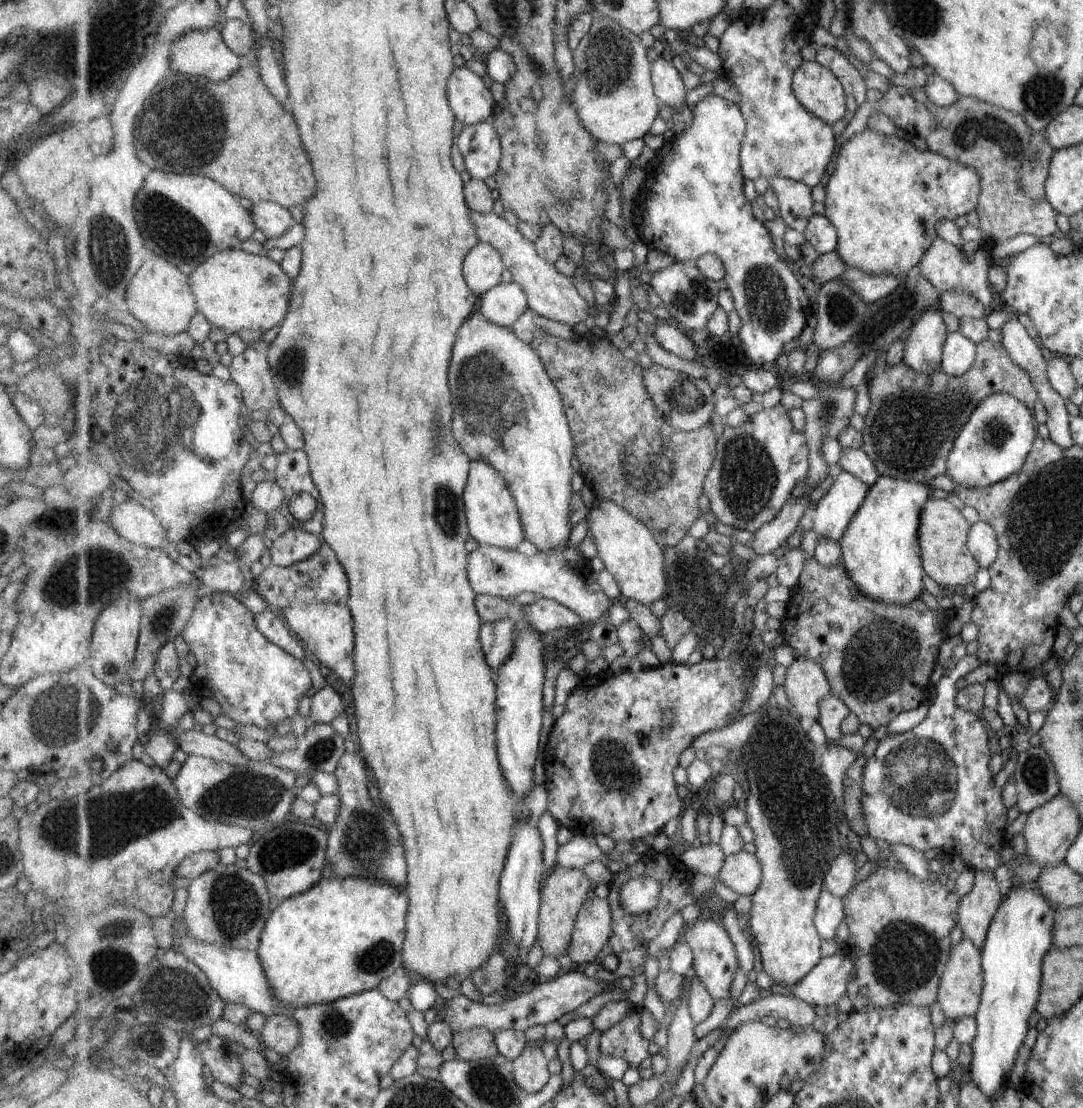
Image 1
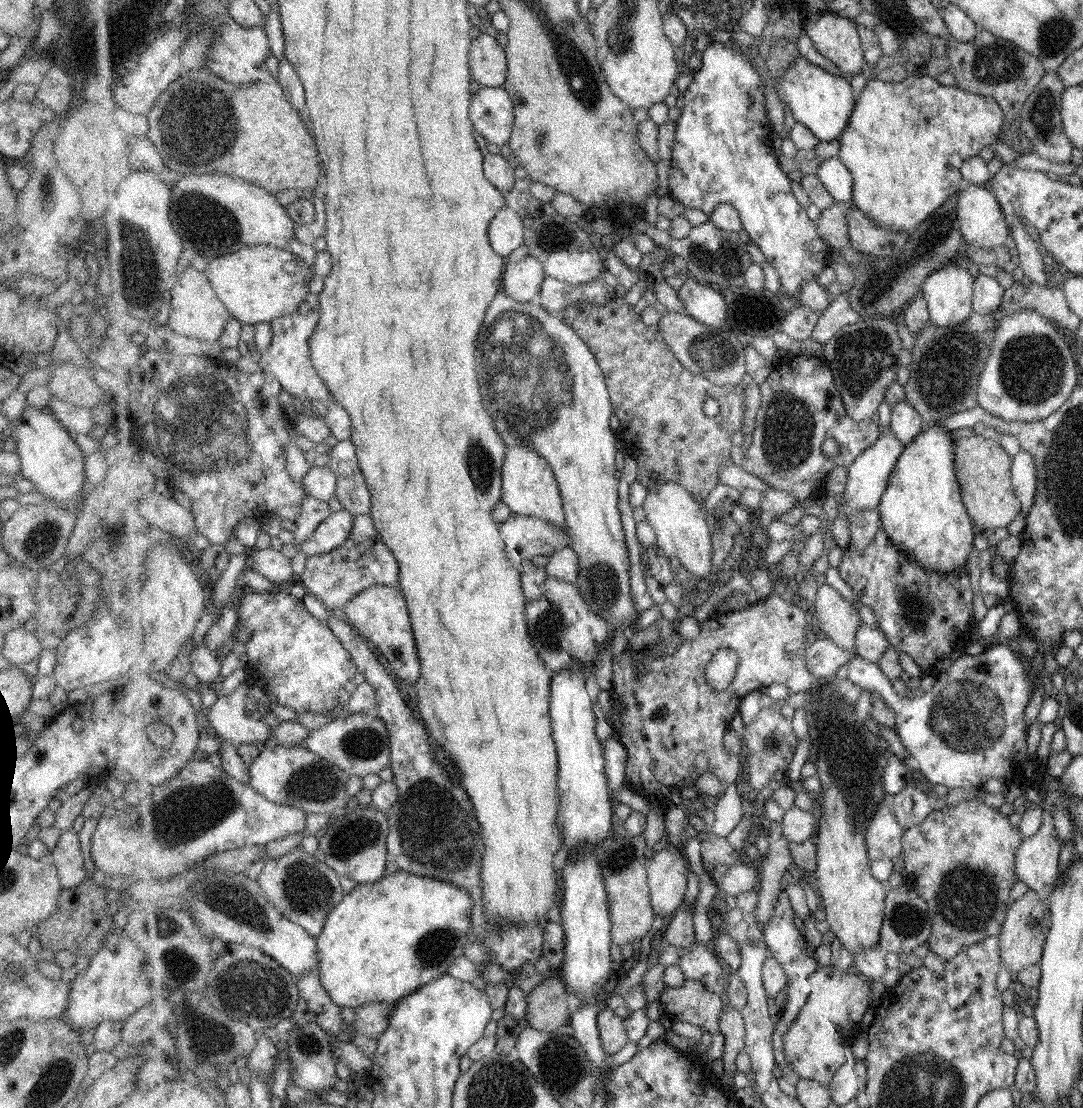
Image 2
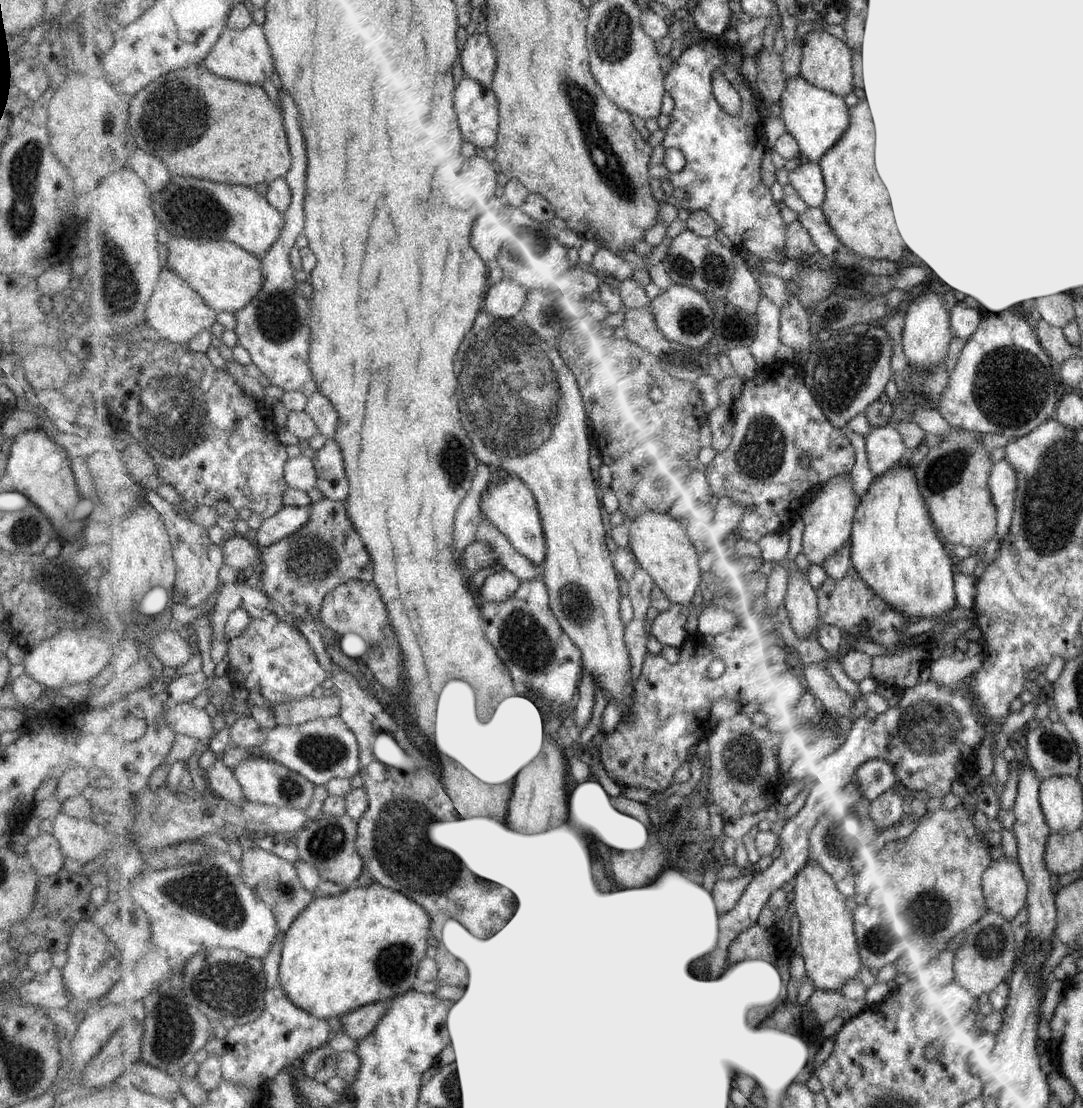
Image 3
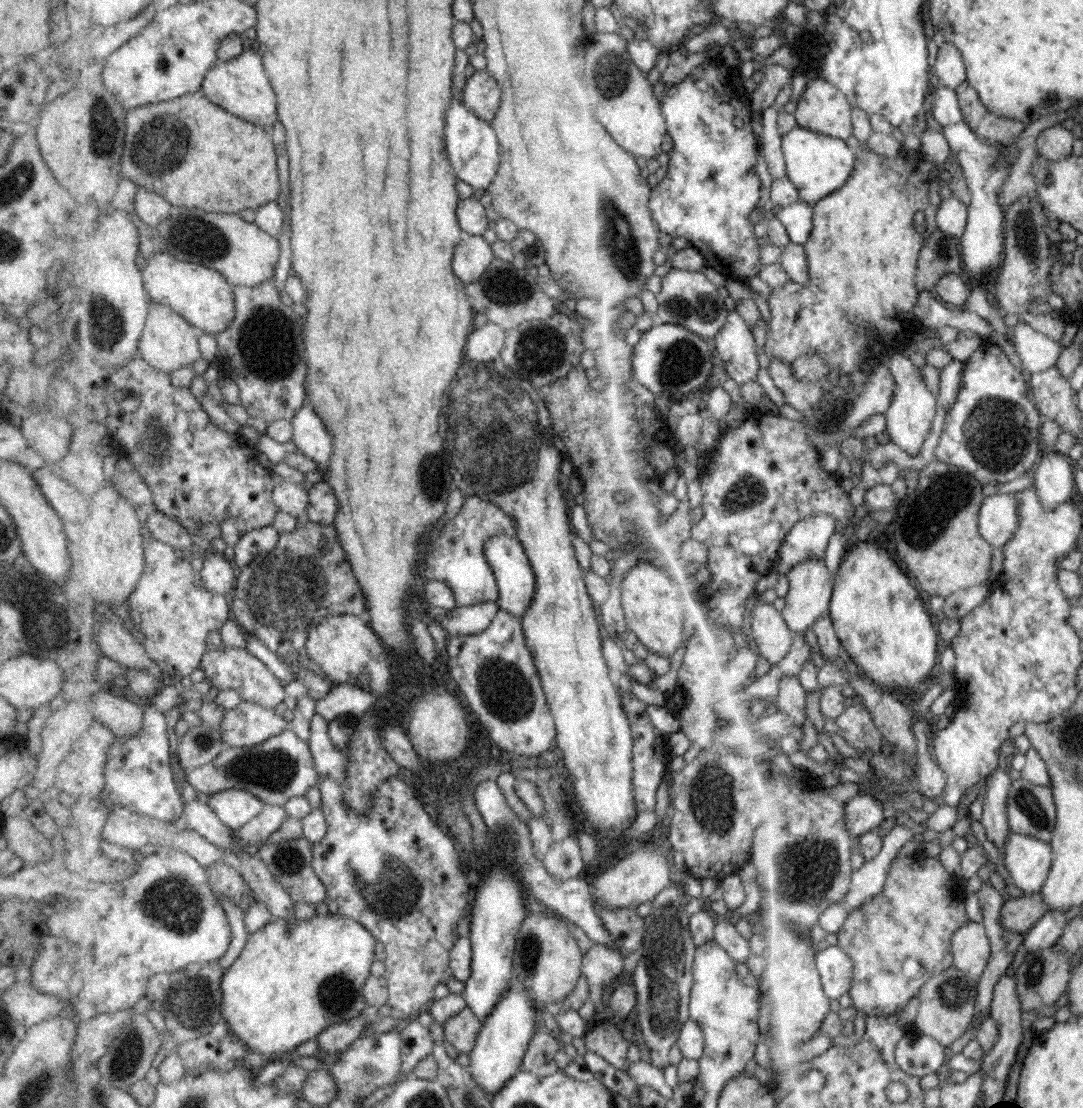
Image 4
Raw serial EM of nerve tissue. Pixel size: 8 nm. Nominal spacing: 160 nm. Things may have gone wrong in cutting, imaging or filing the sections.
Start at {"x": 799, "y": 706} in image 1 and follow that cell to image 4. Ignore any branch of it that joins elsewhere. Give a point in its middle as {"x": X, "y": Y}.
{"x": 775, "y": 638}

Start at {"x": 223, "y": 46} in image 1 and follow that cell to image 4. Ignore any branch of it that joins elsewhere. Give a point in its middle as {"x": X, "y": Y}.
{"x": 242, "y": 86}

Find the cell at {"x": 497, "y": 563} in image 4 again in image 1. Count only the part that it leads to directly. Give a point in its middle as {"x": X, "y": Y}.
{"x": 495, "y": 520}

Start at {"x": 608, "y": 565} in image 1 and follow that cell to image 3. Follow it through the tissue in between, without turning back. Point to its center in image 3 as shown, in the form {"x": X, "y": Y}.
{"x": 663, "y": 549}

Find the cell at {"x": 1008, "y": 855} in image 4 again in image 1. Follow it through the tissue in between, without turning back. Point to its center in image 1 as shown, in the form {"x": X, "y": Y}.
{"x": 1050, "y": 830}

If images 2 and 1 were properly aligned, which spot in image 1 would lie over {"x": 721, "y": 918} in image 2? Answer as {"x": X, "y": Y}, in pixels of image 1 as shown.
{"x": 652, "y": 953}

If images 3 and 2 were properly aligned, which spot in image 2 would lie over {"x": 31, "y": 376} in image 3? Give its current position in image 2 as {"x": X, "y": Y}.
{"x": 54, "y": 393}

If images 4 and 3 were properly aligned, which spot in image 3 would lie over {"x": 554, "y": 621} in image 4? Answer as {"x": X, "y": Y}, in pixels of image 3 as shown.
{"x": 575, "y": 585}

